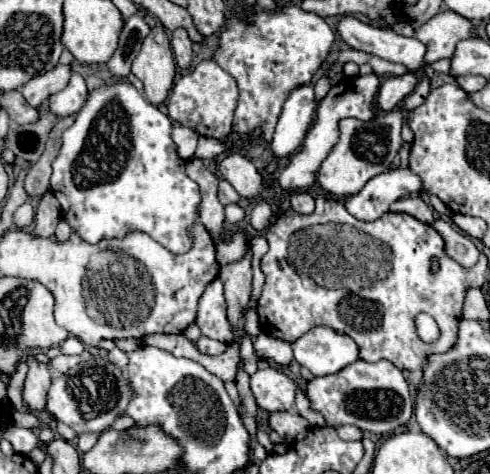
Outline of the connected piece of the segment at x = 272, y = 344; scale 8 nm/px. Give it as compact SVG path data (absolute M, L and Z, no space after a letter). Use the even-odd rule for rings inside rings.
M260 333L254 339L254 349L256 349L256 355L259 358L268 359L278 367L286 367L292 361L290 343L280 341L280 339L272 339L266 333Z

